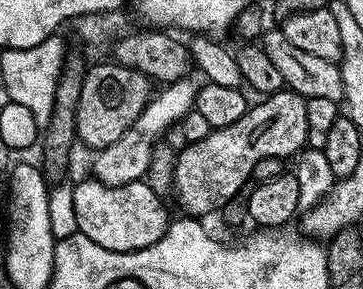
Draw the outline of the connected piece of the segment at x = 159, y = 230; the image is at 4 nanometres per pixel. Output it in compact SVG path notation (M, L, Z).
M95 178L84 180L71 189L77 233L90 238L99 246L112 251L136 251L154 246L166 234L170 215L164 209L165 201L143 179L132 180L117 188L109 188Z

